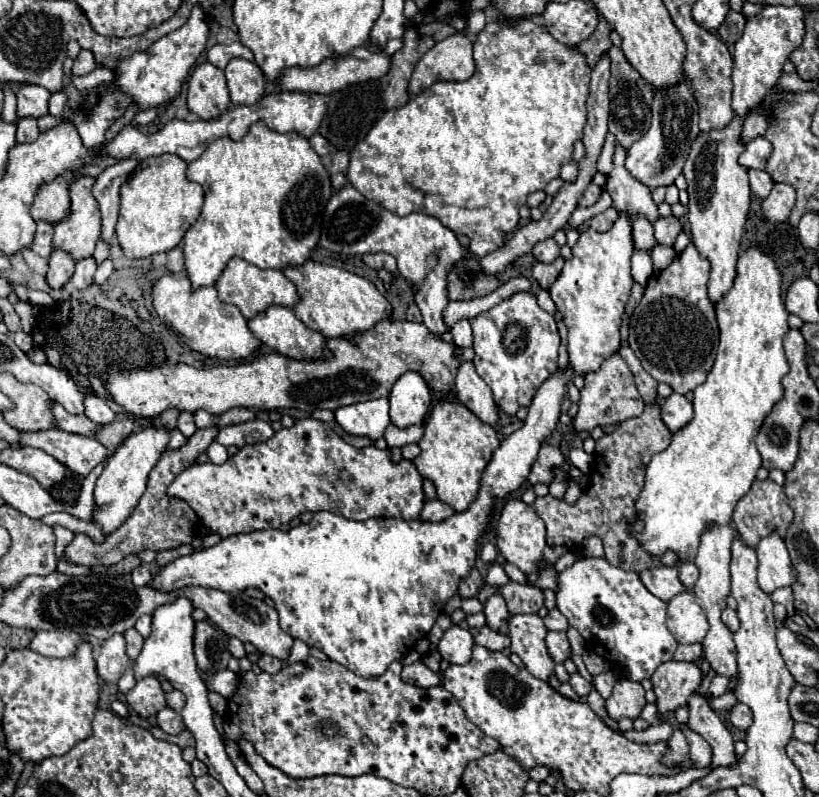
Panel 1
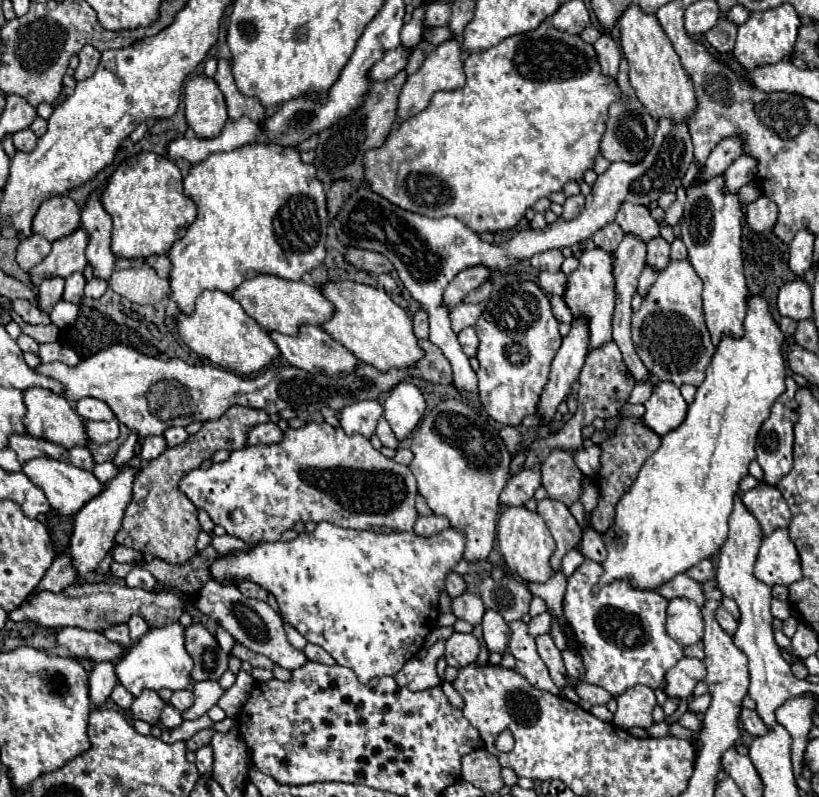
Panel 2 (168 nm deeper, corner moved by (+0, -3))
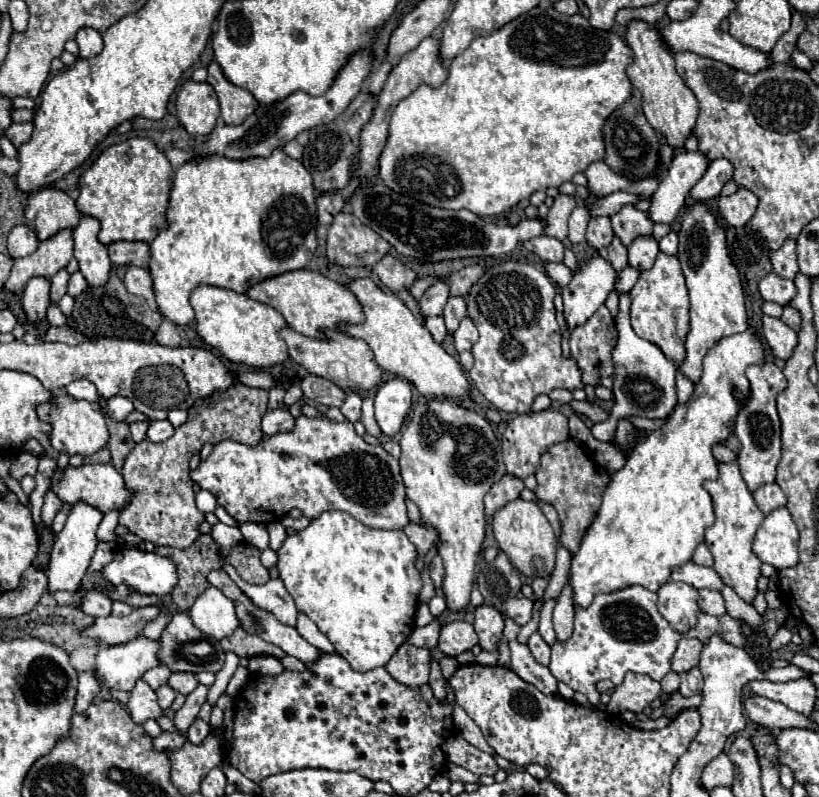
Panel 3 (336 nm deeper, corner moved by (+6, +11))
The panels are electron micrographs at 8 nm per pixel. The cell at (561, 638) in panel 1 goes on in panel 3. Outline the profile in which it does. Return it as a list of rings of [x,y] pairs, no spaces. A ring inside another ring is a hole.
[[[535,632],[535,634],[531,634],[531,638],[529,638],[527,646],[529,646],[529,650],[531,650],[533,658],[535,658],[539,664],[543,664],[543,666],[547,666],[547,664],[549,664],[551,648],[543,642],[543,638],[541,638],[537,632]]]

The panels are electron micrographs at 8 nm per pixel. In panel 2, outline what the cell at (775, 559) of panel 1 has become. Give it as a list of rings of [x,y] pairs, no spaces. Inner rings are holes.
[[[779,528],[771,536],[763,538],[757,554],[755,578],[767,586],[789,586],[801,578],[799,554],[789,540],[789,532]]]

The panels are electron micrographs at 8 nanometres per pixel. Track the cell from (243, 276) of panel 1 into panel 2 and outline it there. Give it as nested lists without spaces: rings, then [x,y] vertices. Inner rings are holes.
[[[259,274],[255,278],[243,280],[243,284],[231,292],[231,298],[237,300],[247,312],[247,316],[251,316],[261,328],[269,332],[277,330],[289,336],[295,336],[301,324],[319,326],[333,314],[331,302],[327,302],[315,286],[309,286],[301,280],[293,282],[293,280],[285,280],[285,278],[271,276],[271,274]]]

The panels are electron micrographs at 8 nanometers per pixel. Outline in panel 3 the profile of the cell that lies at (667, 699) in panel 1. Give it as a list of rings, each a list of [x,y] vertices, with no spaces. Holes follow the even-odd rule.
[[[683,636],[681,642],[679,642],[679,646],[677,646],[677,652],[673,656],[671,670],[675,670],[677,674],[681,674],[681,672],[687,672],[689,668],[697,666],[699,664],[701,648],[703,648],[703,642],[699,642],[697,638]]]

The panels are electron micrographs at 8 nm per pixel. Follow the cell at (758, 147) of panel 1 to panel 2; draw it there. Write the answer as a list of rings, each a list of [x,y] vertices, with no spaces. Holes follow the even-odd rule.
[[[739,156],[727,170],[725,170],[725,176],[727,176],[727,182],[725,182],[725,188],[727,192],[737,192],[741,186],[749,184],[755,180],[755,174],[757,174],[757,160],[753,156]]]

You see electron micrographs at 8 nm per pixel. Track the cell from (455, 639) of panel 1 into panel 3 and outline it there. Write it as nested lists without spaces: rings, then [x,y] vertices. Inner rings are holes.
[[[455,620],[441,628],[439,636],[439,650],[447,656],[459,656],[467,650],[471,650],[477,644],[477,634],[473,630],[473,624],[465,620]]]

